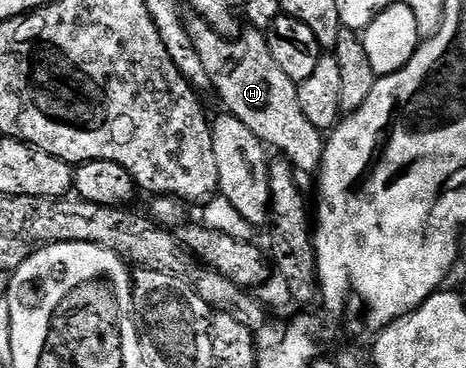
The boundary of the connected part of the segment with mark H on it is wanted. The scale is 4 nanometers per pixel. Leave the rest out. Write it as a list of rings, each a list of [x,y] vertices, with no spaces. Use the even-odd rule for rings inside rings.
[[[200,17],[190,18],[187,26],[199,59],[209,74],[212,90],[217,90],[225,106],[222,108],[239,117],[239,121],[243,121],[243,125],[247,125],[247,129],[251,129],[266,148],[273,150],[274,147],[298,172],[316,172],[323,161],[326,136],[307,121],[299,105],[297,84],[283,73],[283,69],[279,69],[275,57],[271,57],[266,32],[245,29],[241,39],[229,39],[233,37],[226,37]]]

